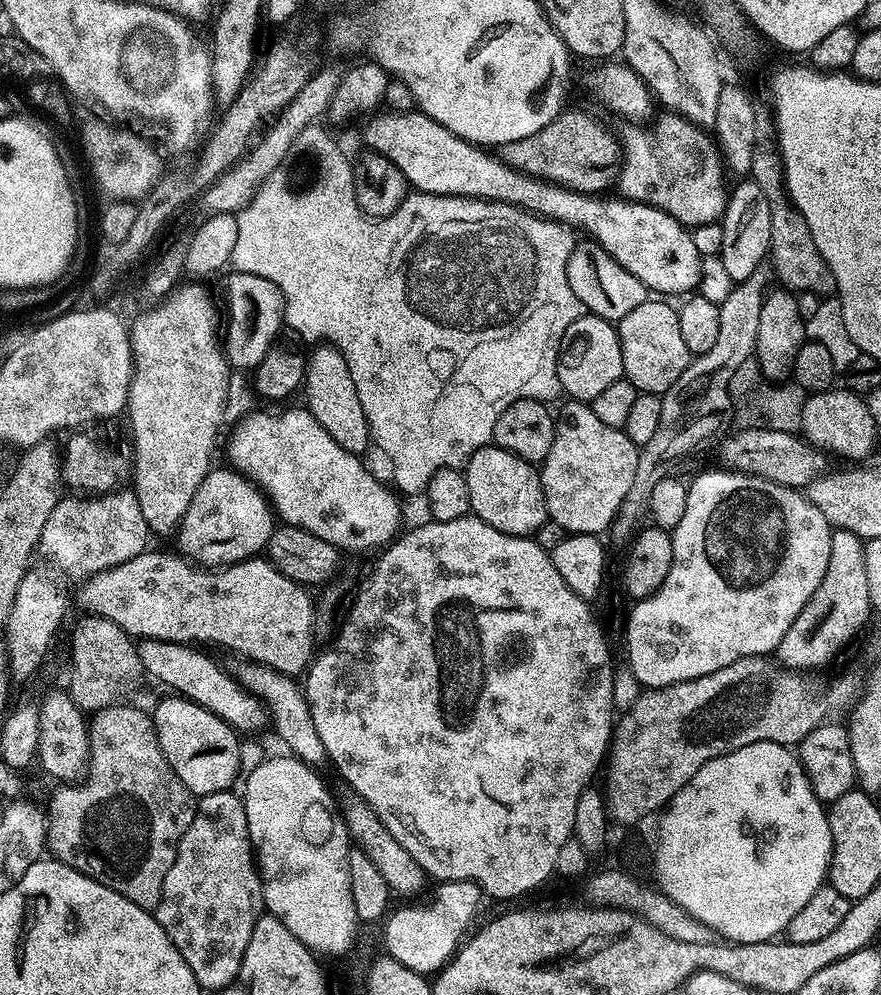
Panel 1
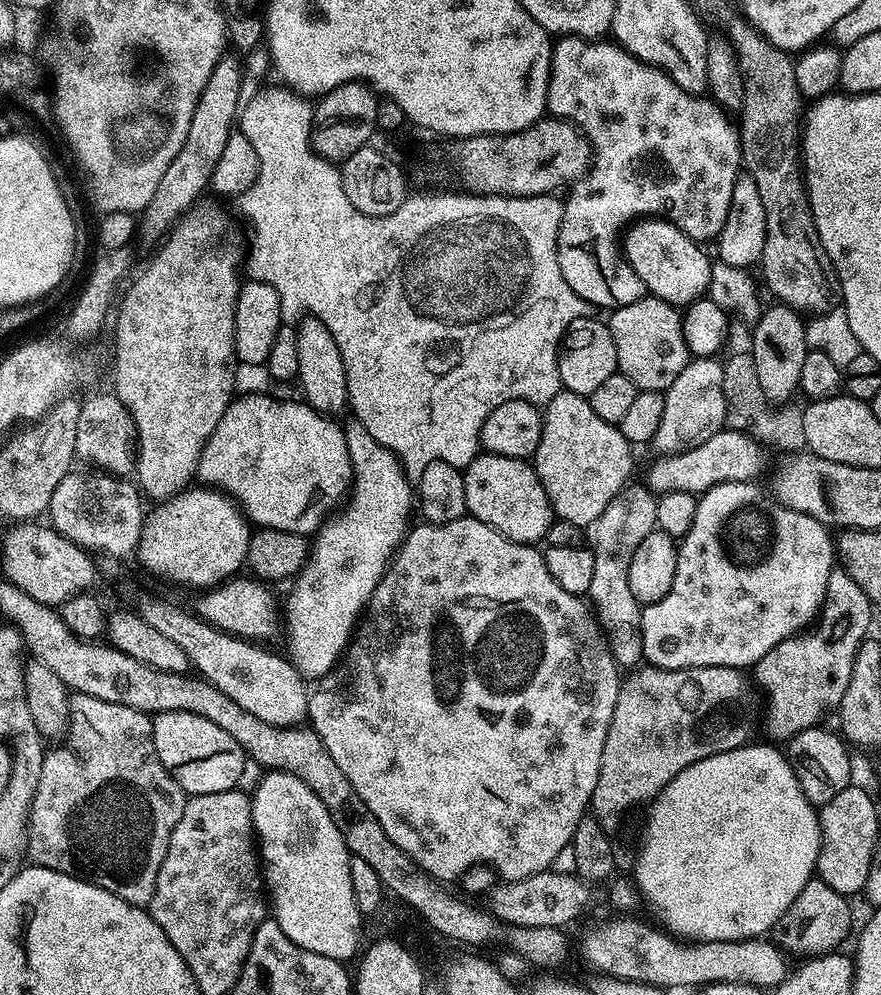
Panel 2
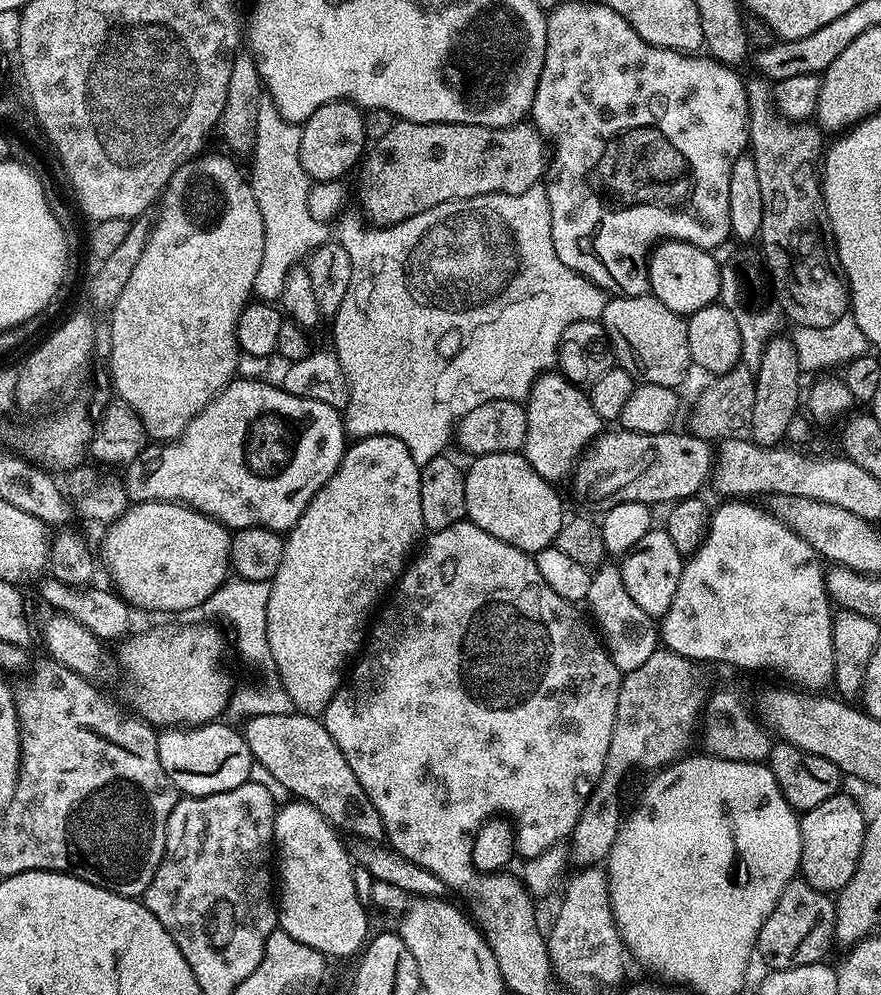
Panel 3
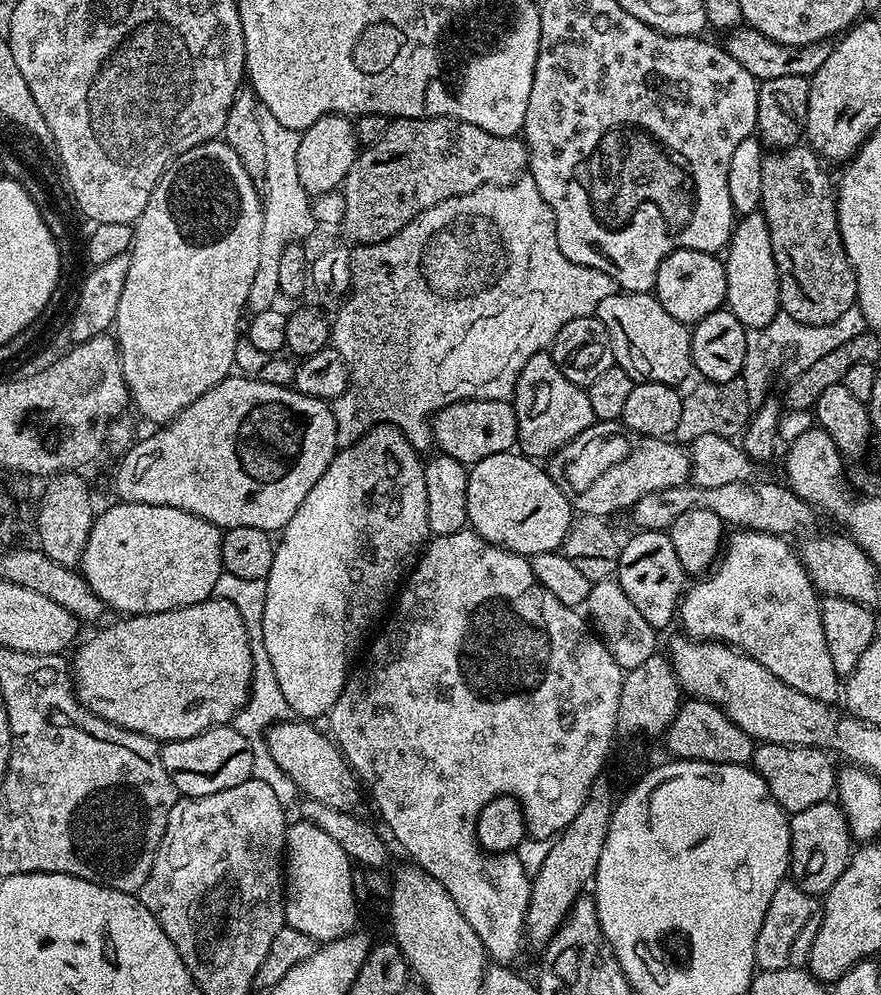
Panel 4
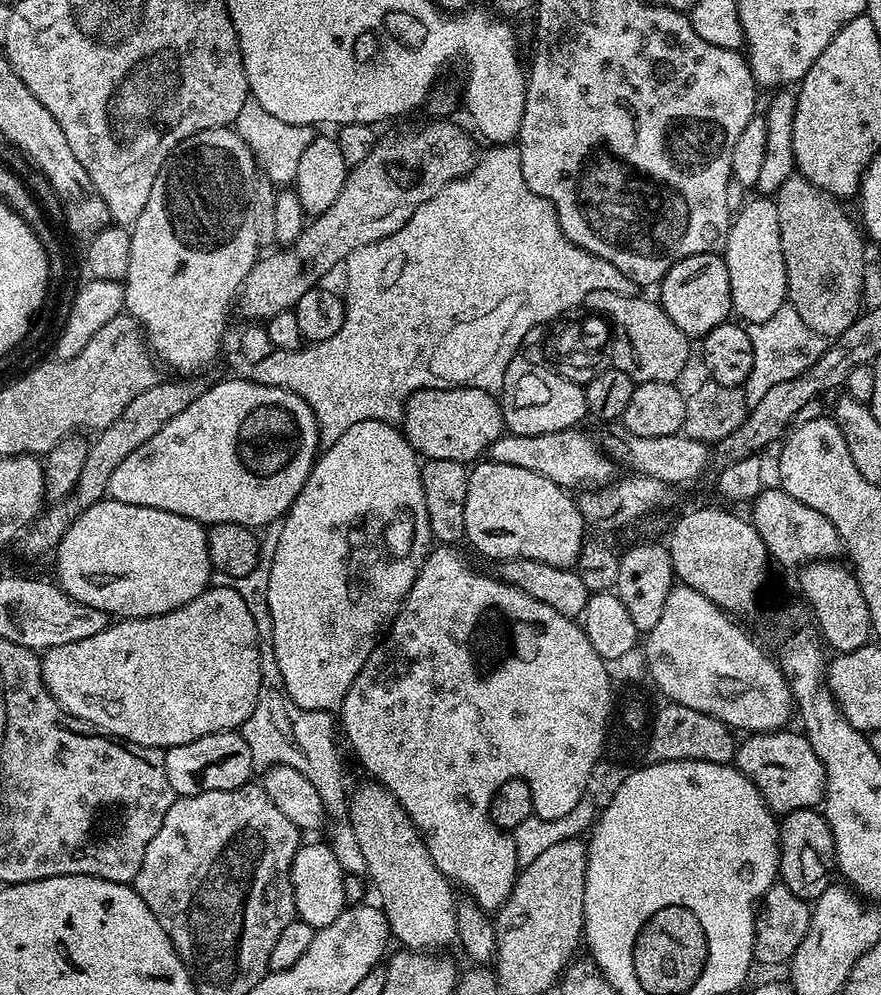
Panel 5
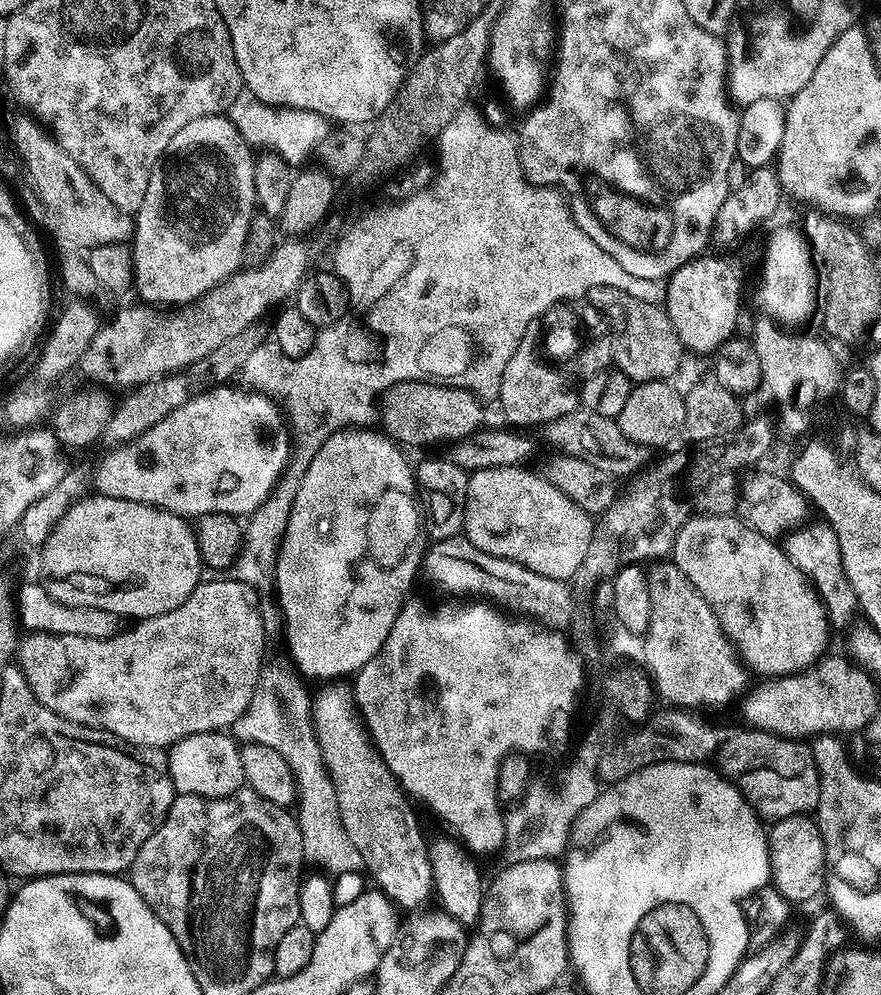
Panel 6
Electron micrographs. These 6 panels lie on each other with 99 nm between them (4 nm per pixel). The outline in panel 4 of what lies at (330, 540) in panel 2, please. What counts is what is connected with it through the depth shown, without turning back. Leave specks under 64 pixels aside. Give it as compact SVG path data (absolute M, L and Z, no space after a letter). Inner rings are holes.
M377 424L375 428L365 432L360 439L354 441L348 448L340 448L335 458L326 466L326 474L314 482L310 494L302 498L302 506L294 510L294 518L279 533L275 541L276 553L274 562L270 566L266 584L265 613L262 614L262 641L265 643L266 653L270 656L271 665L274 666L275 677L278 678L279 689L289 703L291 715L305 722L316 722L331 713L334 702L344 689L353 671L352 659L356 651L365 643L364 635L372 624L372 619L384 608L384 603L393 599L398 585L405 579L406 573L413 567L414 561L419 557L430 533L426 522L426 482L424 481L424 464L420 460L421 453L400 433L395 424Z

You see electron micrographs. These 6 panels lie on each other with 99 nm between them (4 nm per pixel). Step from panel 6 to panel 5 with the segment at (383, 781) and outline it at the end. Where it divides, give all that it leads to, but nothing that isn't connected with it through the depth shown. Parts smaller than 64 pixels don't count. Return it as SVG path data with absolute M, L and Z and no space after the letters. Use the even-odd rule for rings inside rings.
M367 782L356 793L352 792L347 801L348 821L350 831L358 840L359 849L366 858L368 867L367 879L371 887L380 891L379 907L383 909L388 920L388 930L393 937L401 940L405 949L422 952L425 950L444 950L448 943L455 941L456 937L456 906L457 897L452 897L453 885L441 875L438 866L428 853L424 845L424 838L414 826L414 822L406 814L406 810L394 798L390 789L379 782Z

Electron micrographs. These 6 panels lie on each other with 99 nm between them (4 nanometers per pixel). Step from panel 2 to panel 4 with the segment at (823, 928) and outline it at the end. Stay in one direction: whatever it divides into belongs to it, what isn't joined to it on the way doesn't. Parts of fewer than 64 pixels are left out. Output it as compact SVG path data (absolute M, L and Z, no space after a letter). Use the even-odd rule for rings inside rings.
M784 879L778 890L774 890L774 898L770 898L770 907L762 918L762 930L758 930L754 946L757 969L769 972L805 967L814 946L814 938L818 938L818 926L822 926L823 913L821 901L817 897L806 894L806 890L799 888L791 879Z

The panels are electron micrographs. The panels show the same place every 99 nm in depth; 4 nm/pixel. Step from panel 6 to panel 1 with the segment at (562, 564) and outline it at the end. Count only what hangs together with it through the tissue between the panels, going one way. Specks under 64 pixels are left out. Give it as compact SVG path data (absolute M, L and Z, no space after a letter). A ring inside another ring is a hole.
M495 446L479 448L463 469L470 486L471 515L511 536L531 537L548 520L548 507L535 463Z

